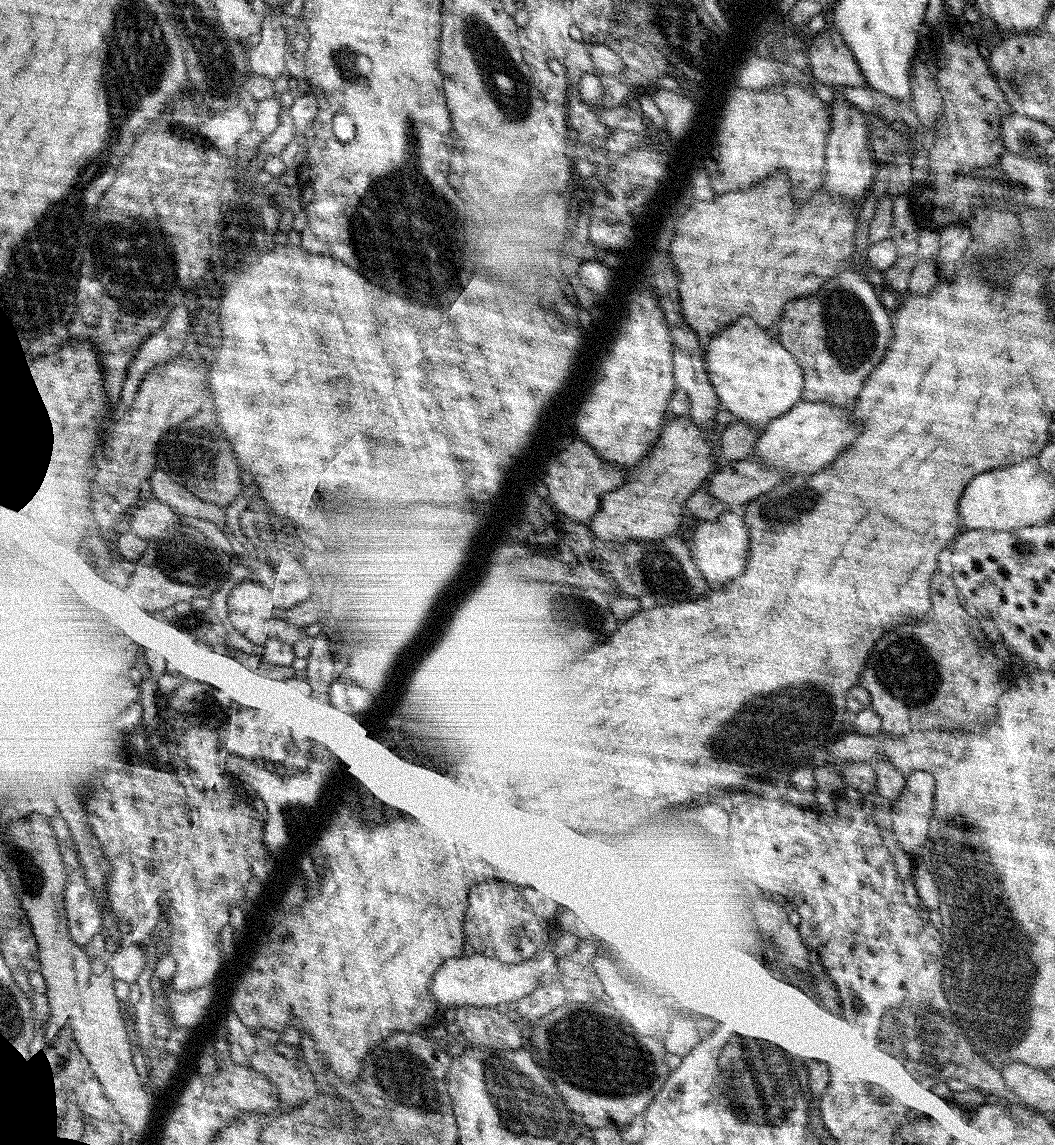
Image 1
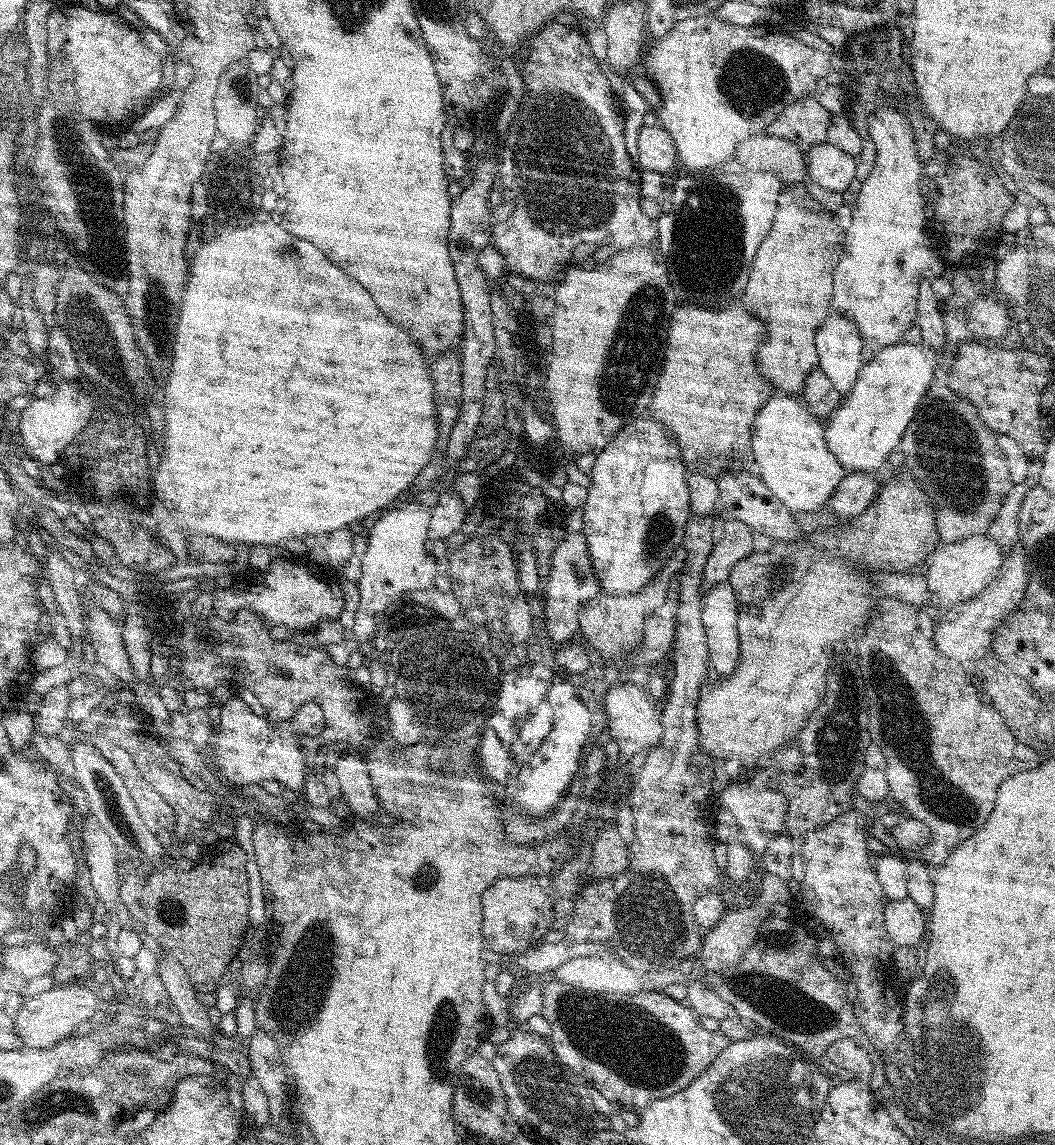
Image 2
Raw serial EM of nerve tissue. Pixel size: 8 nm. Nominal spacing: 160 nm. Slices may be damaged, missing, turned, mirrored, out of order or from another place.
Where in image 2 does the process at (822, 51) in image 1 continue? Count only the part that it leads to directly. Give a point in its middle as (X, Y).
(806, 123)

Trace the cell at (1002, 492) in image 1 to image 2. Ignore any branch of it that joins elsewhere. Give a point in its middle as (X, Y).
(961, 571)

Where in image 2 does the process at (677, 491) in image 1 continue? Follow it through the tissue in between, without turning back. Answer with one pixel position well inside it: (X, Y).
(615, 626)

